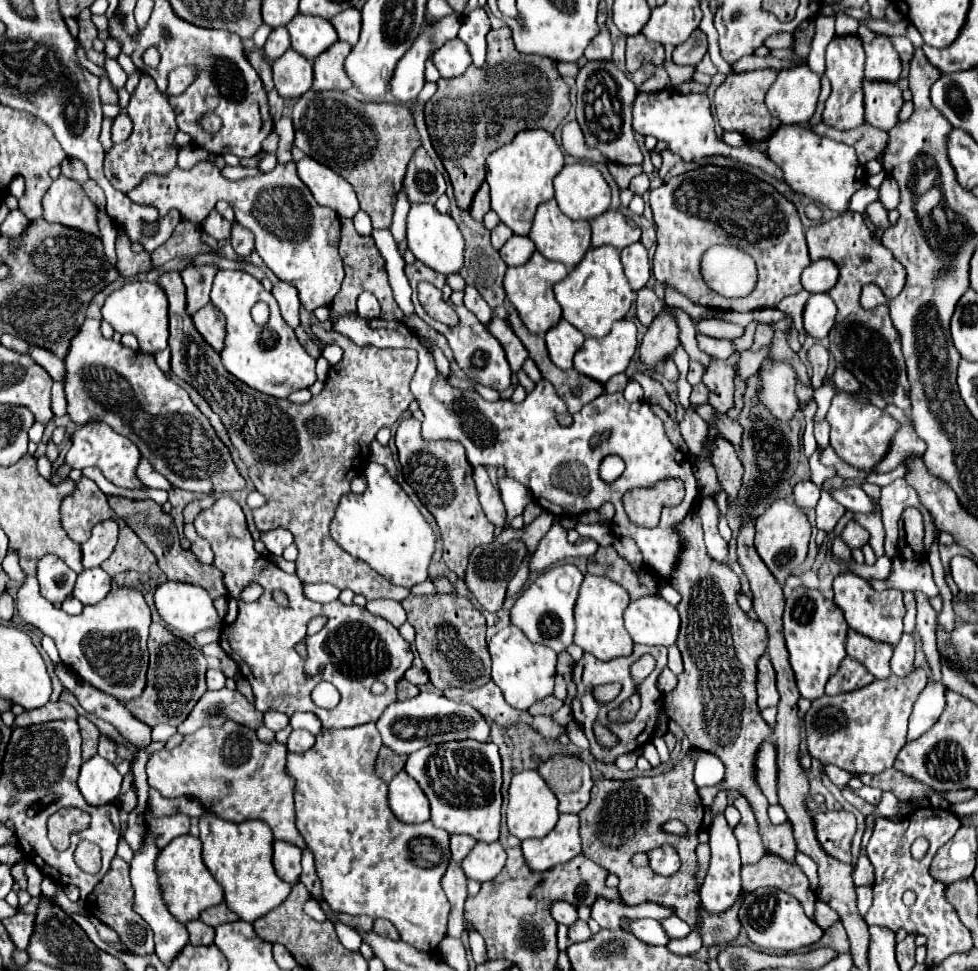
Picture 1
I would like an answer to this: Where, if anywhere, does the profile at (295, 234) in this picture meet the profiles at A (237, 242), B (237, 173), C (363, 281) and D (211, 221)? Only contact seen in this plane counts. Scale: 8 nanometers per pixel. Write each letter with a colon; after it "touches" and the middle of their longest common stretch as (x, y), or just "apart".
A: touches (250, 231)
B: touches (236, 180)
C: touches (341, 260)
D: touches (206, 216)

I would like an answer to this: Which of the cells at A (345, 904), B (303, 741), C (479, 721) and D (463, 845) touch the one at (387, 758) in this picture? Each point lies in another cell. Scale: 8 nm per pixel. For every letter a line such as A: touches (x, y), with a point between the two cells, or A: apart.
A: touches (374, 767)
B: apart
C: touches (393, 751)
D: apart

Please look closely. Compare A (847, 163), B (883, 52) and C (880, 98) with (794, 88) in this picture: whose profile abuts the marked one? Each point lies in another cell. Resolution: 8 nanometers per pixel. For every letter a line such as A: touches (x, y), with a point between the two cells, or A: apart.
A: touches (795, 124)
B: apart
C: apart

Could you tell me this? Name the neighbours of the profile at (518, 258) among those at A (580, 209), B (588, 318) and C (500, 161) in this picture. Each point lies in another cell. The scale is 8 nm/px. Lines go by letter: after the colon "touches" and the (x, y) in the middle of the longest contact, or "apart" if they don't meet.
A: apart
B: apart
C: touches (521, 234)

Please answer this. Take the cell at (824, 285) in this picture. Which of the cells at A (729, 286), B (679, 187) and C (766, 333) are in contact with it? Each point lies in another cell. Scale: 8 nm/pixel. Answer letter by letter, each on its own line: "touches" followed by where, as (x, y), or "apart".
A: apart
B: touches (802, 272)
C: apart

